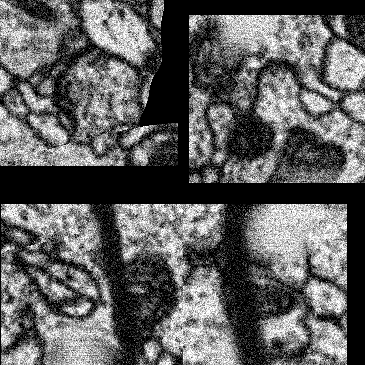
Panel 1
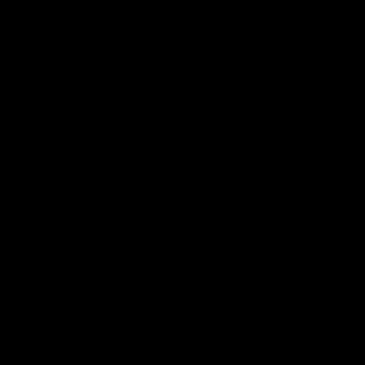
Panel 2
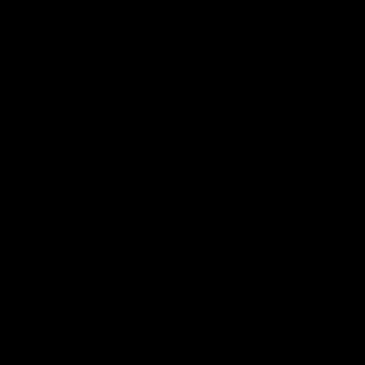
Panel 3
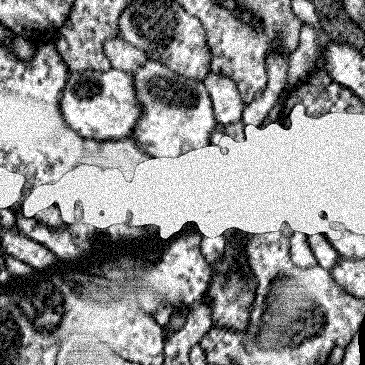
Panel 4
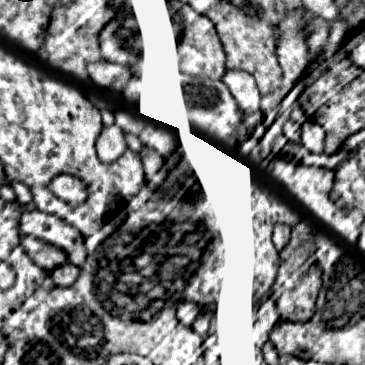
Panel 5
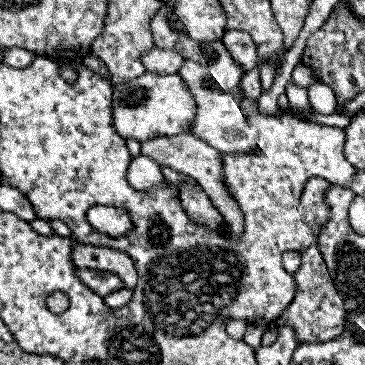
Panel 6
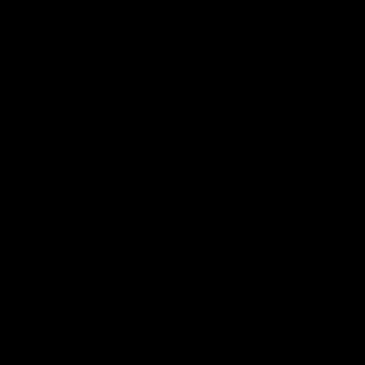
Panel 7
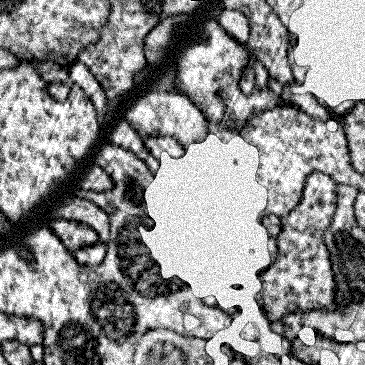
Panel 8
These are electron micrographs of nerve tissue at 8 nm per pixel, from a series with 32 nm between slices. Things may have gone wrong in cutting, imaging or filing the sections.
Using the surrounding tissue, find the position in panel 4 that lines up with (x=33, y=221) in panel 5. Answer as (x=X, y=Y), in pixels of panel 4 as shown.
(x=19, y=246)

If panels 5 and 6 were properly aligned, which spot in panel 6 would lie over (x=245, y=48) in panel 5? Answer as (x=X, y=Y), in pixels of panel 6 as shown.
(x=243, y=9)

